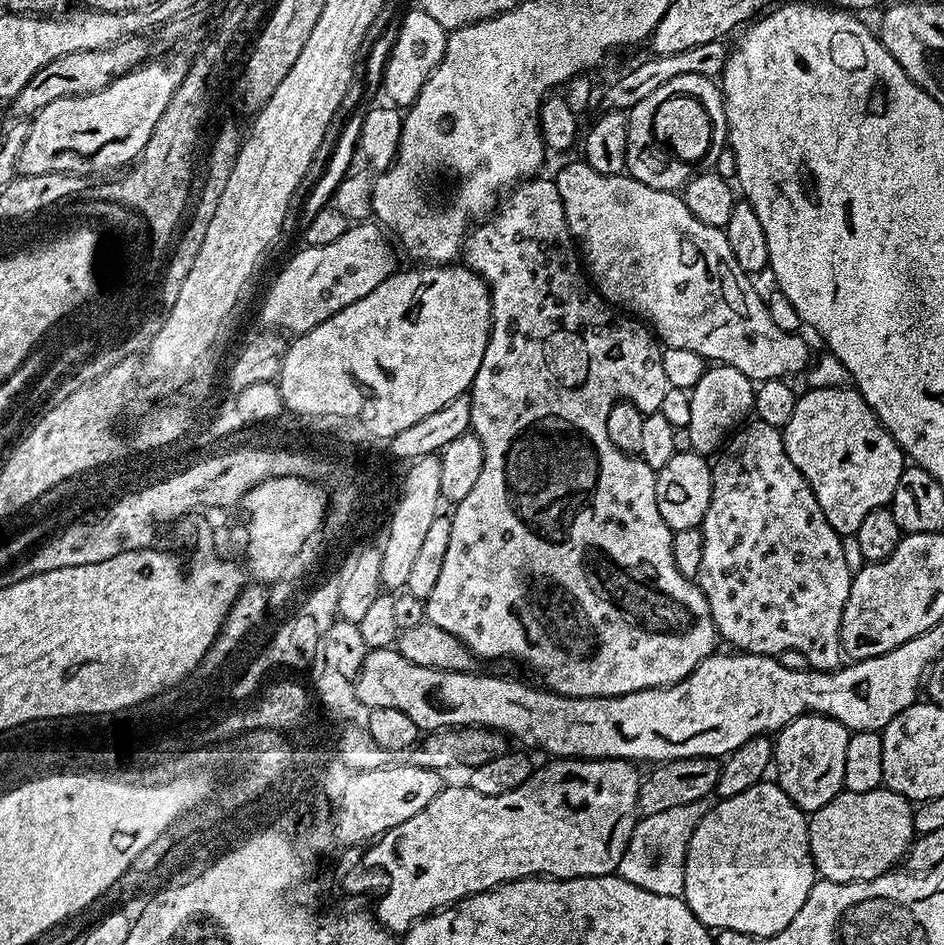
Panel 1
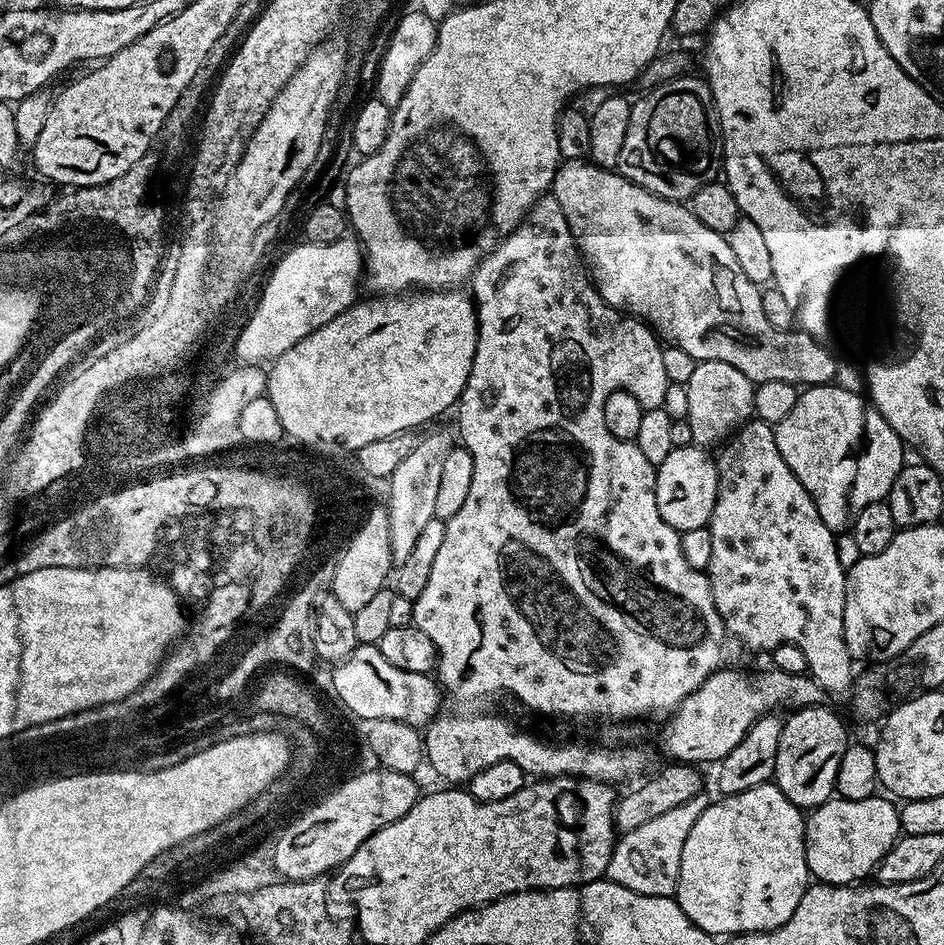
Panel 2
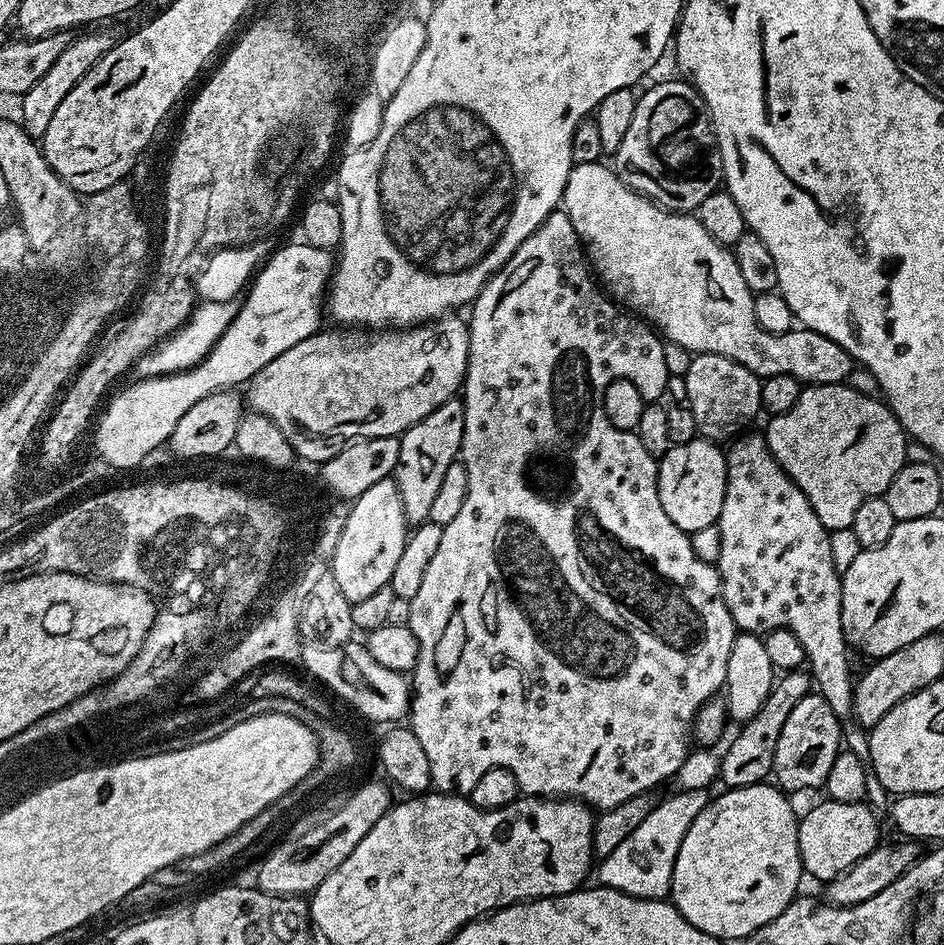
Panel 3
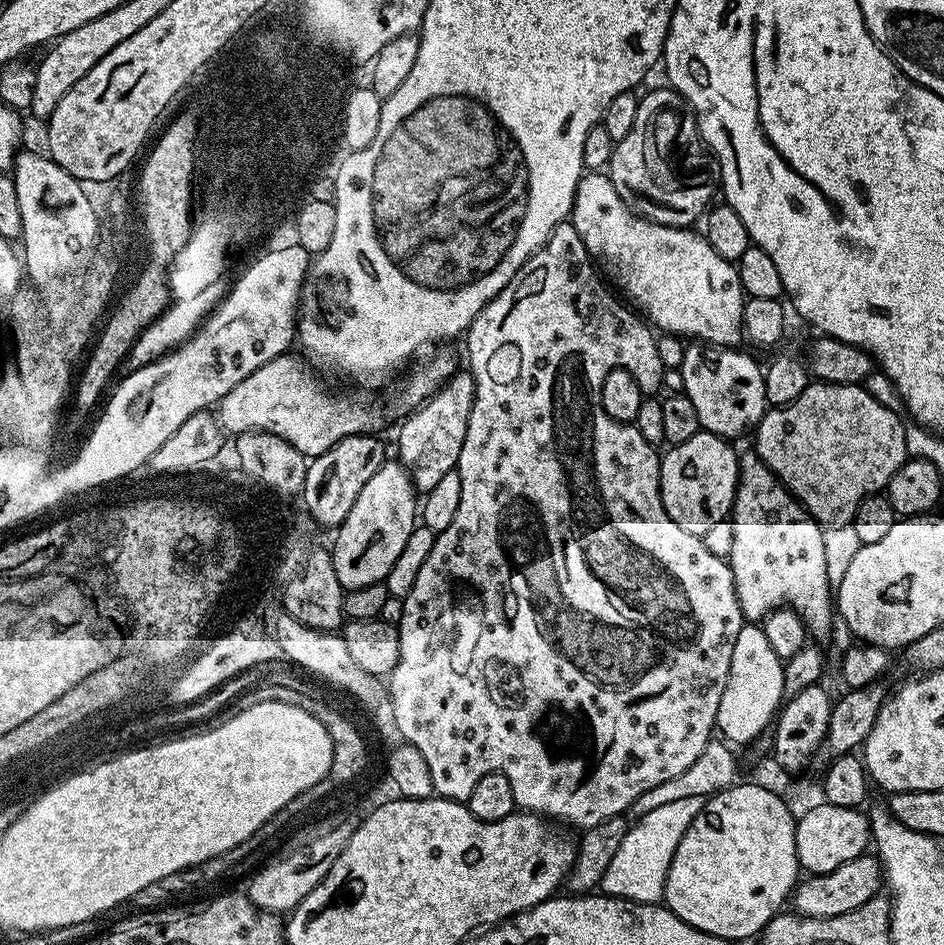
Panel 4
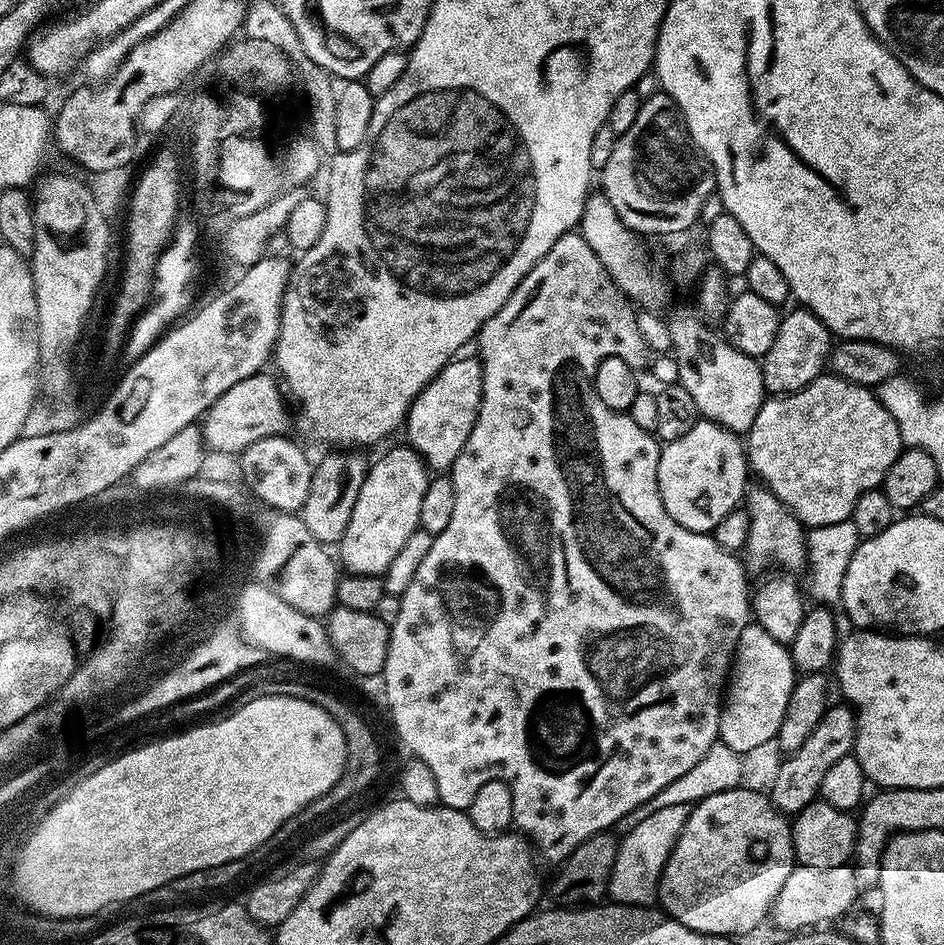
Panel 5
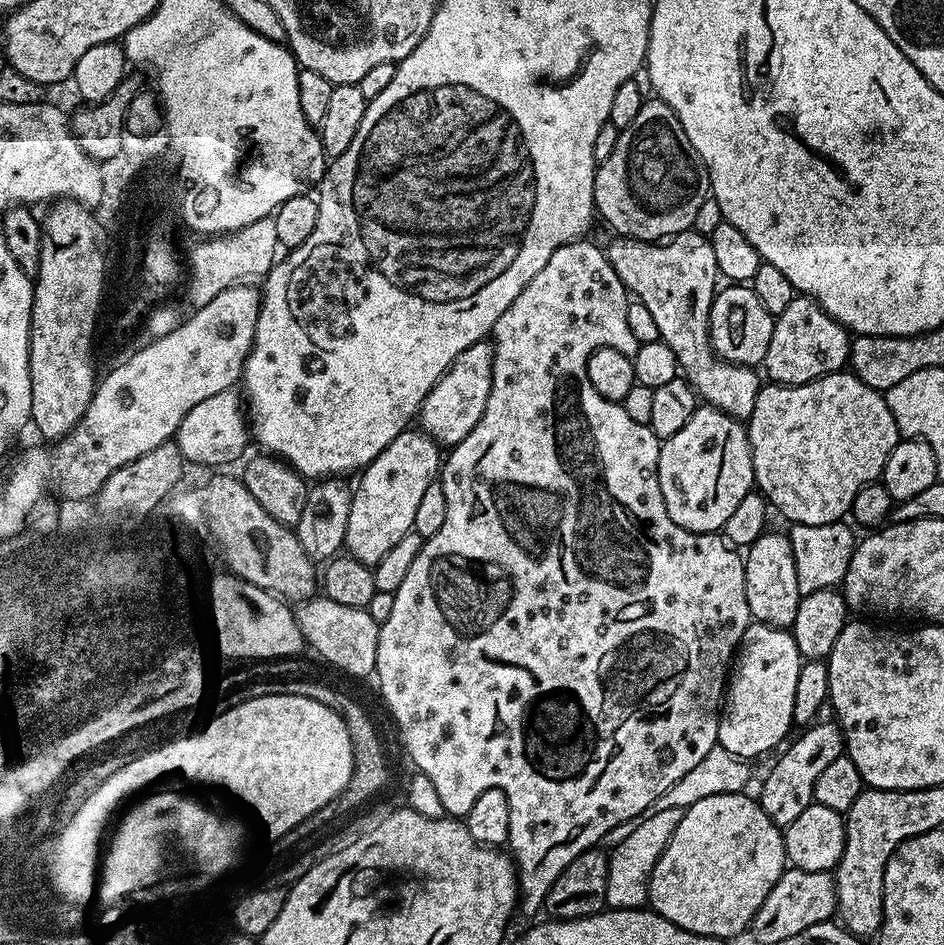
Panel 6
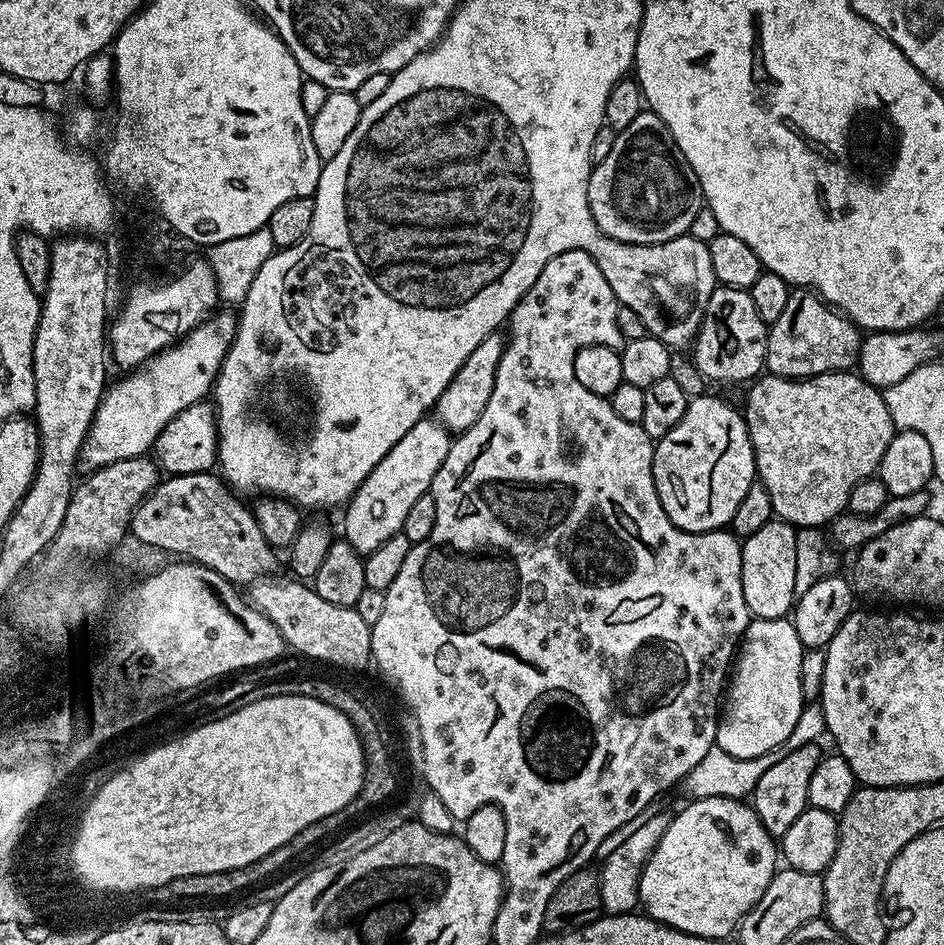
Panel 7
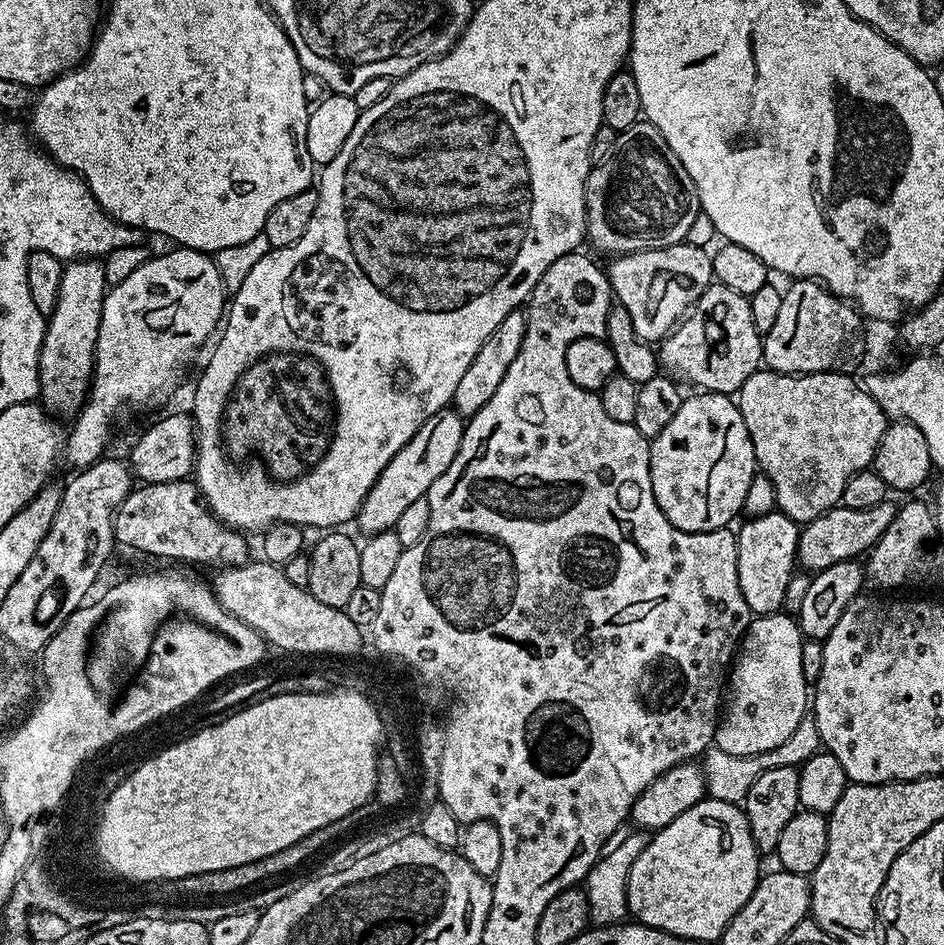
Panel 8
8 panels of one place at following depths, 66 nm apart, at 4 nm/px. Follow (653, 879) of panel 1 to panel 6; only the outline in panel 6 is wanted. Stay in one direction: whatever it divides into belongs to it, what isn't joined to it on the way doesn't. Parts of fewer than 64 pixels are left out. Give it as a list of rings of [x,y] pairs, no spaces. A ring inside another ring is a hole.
[[[683,808],[662,810],[645,820],[637,819],[633,832],[623,842],[611,849],[608,857],[608,881],[606,882],[606,905],[608,908],[642,908],[648,904],[650,874],[662,858],[678,822],[684,817]]]

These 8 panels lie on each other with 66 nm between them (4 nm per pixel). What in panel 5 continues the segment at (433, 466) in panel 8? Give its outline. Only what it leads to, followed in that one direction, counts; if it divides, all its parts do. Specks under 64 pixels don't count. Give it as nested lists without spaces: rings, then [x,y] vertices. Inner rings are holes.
[[[403,446],[404,448],[392,448],[380,461],[373,463],[368,469],[366,478],[362,482],[362,490],[358,490],[358,498],[354,502],[354,510],[350,514],[350,522],[346,526],[344,536],[338,541],[338,549],[340,548],[340,556],[338,552],[338,560],[341,565],[344,564],[349,573],[353,576],[380,576],[390,566],[390,562],[394,562],[394,558],[398,555],[398,550],[402,550],[402,546],[406,543],[406,538],[410,538],[410,534],[414,534],[416,529],[420,526],[420,515],[422,514],[422,494],[426,494],[426,486],[430,479],[429,469],[426,467],[420,455],[410,446]]]

